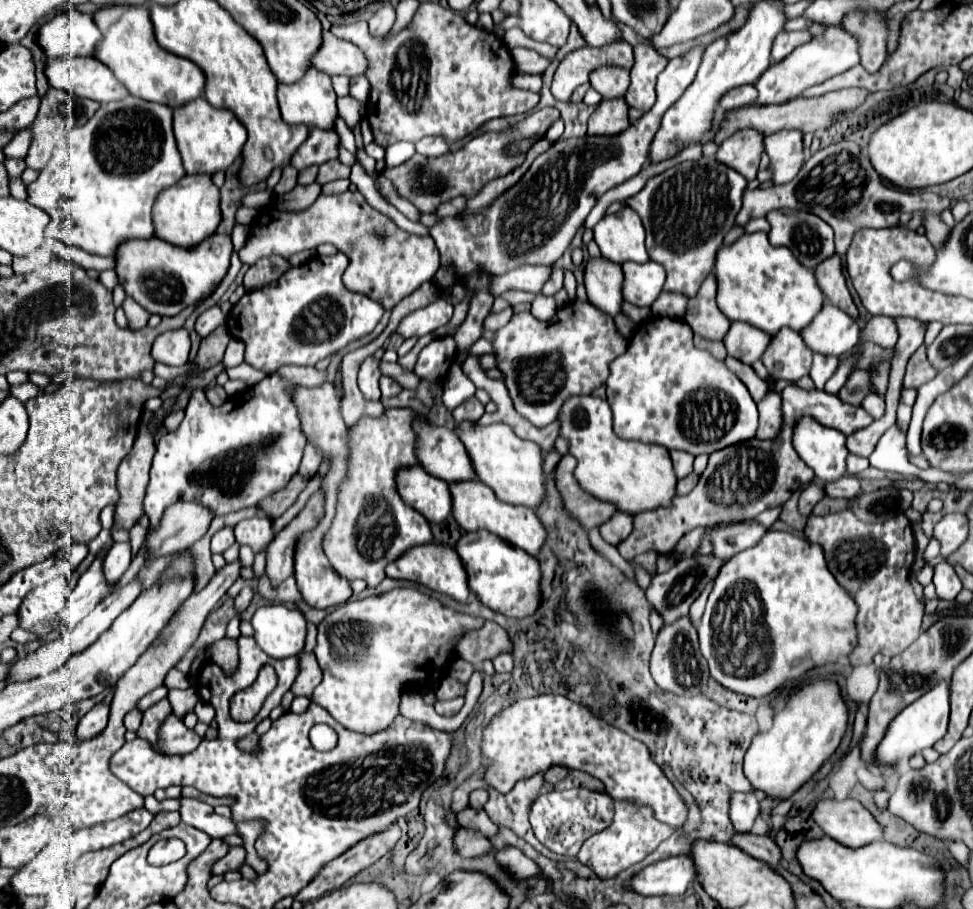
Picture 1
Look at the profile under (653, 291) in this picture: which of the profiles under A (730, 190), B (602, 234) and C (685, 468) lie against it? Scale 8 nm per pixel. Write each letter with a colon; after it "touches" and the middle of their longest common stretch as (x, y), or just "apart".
A: touches (664, 271)
B: touches (636, 261)
C: apart

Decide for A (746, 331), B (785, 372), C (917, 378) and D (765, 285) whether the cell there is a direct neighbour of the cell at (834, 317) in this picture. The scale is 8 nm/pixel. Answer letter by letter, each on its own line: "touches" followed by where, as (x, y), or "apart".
A: apart
B: touches (805, 343)
C: apart
D: touches (814, 316)

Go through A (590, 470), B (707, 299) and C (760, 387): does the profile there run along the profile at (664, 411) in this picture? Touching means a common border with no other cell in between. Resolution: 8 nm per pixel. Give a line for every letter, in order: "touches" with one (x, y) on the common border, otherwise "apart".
A: touches (630, 439)
B: touches (688, 325)
C: touches (740, 381)

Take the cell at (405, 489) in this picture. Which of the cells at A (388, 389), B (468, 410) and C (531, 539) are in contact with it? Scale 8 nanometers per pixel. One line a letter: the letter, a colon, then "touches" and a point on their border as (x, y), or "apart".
A: apart
B: apart
C: touches (450, 499)

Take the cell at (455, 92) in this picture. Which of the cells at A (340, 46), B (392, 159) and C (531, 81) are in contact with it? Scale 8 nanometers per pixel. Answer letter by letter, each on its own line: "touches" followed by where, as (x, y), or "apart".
A: touches (355, 46)
B: touches (399, 141)
C: touches (520, 86)

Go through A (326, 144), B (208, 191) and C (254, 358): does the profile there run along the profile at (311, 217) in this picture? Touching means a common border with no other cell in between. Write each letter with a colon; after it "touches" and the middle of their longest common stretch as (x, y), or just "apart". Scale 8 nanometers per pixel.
A: apart
B: apart
C: touches (351, 289)

